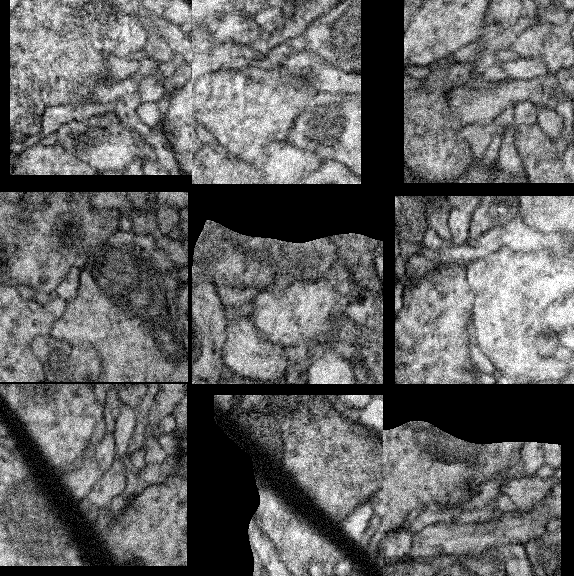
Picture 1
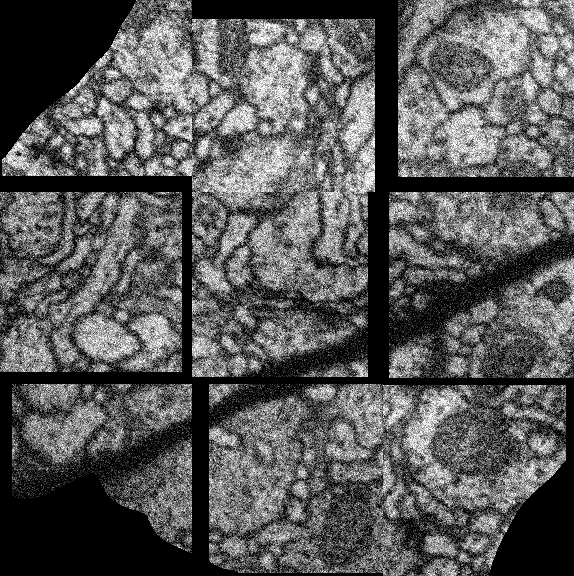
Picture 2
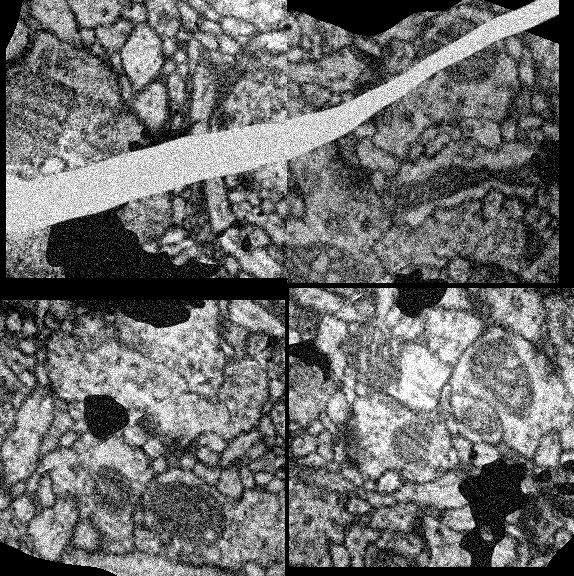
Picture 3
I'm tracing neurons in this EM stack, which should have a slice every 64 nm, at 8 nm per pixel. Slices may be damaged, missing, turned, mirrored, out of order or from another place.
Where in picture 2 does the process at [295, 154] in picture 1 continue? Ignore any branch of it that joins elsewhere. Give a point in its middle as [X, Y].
[470, 138]

